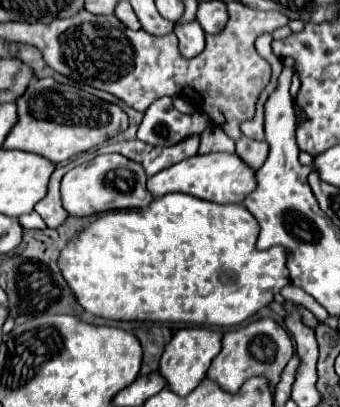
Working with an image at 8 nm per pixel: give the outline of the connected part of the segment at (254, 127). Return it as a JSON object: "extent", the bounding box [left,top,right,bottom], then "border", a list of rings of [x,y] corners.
{"extent":[240,99,264,141],"border":[[[264,99],[258,101],[256,109],[258,109],[256,115],[254,115],[252,119],[244,121],[240,129],[242,129],[242,133],[244,133],[246,137],[256,139],[256,141],[264,141]]]}

